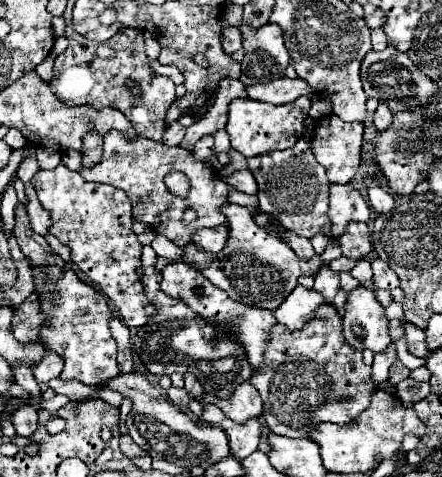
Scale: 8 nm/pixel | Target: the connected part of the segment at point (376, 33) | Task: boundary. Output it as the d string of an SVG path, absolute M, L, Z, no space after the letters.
M373 29L371 31L371 42L374 51L382 51L388 47L386 35L384 35L382 29Z

